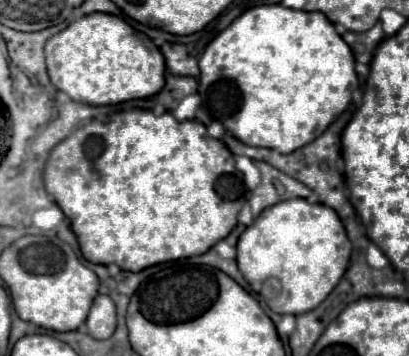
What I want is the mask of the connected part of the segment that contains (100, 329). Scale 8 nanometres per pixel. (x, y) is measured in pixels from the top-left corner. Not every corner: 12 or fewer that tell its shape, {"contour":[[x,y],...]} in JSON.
{"contour":[[109,295],[95,297],[85,325],[95,339],[113,335],[117,317]]}

